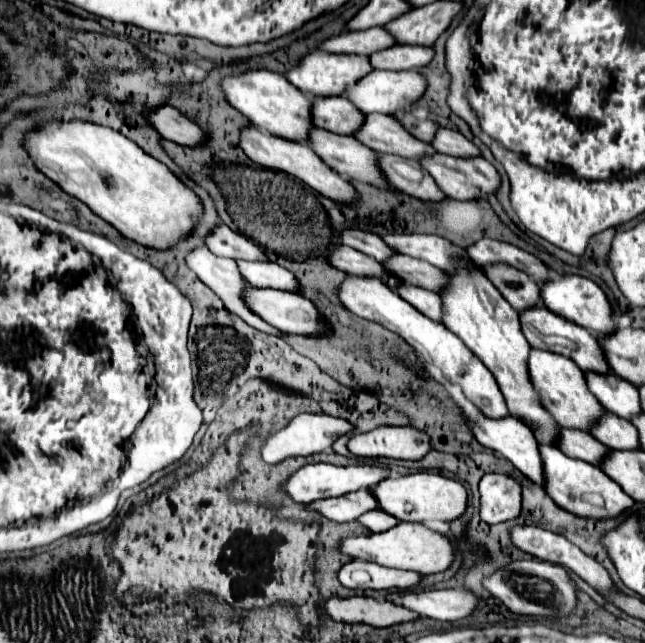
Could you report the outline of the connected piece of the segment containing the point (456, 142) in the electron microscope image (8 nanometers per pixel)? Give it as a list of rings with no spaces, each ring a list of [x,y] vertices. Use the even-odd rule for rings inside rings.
[[[438,128],[430,144],[436,152],[450,156],[480,156],[478,148],[470,140],[466,140],[460,132],[450,128]]]

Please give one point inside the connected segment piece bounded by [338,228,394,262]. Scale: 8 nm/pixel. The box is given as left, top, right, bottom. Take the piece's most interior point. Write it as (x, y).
(366, 242)

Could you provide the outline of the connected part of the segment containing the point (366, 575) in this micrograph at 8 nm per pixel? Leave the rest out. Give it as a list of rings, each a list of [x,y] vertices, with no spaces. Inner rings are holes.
[[[352,560],[344,564],[338,574],[338,582],[346,588],[352,590],[388,590],[388,588],[400,588],[408,590],[414,584],[422,580],[418,572],[406,572],[406,570],[394,570],[394,568],[384,568],[380,564],[364,562],[364,560]]]

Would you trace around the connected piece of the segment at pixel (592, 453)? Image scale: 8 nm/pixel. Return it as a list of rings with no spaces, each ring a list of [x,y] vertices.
[[[560,428],[558,440],[556,440],[554,446],[560,448],[566,456],[578,458],[578,460],[586,460],[586,462],[590,462],[594,466],[598,466],[600,460],[610,450],[604,444],[600,444],[590,432],[572,430],[572,428]]]

